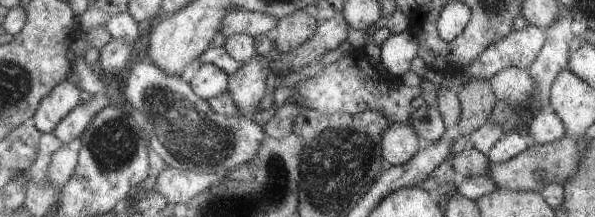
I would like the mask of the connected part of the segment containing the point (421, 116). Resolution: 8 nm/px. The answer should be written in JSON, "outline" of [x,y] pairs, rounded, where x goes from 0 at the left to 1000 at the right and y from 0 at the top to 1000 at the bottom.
{"outline":[[[711,479],[699,502],[681,571],[692,581],[696,608],[706,627],[706,687],[713,682],[719,654],[736,645],[750,585],[734,498],[721,493],[719,479]]]}

